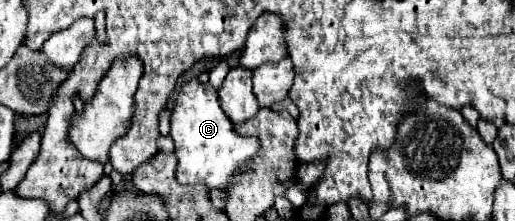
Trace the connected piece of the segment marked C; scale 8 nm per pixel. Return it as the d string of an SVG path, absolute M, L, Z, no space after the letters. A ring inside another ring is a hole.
M199 80L187 82L177 94L177 102L171 112L171 138L175 142L175 156L177 156L175 176L177 176L177 182L185 186L205 184L207 188L229 188L231 184L235 184L241 170L247 168L249 160L261 150L261 142L257 140L257 136L237 134L235 124L221 110L217 90L211 84L201 84Z

